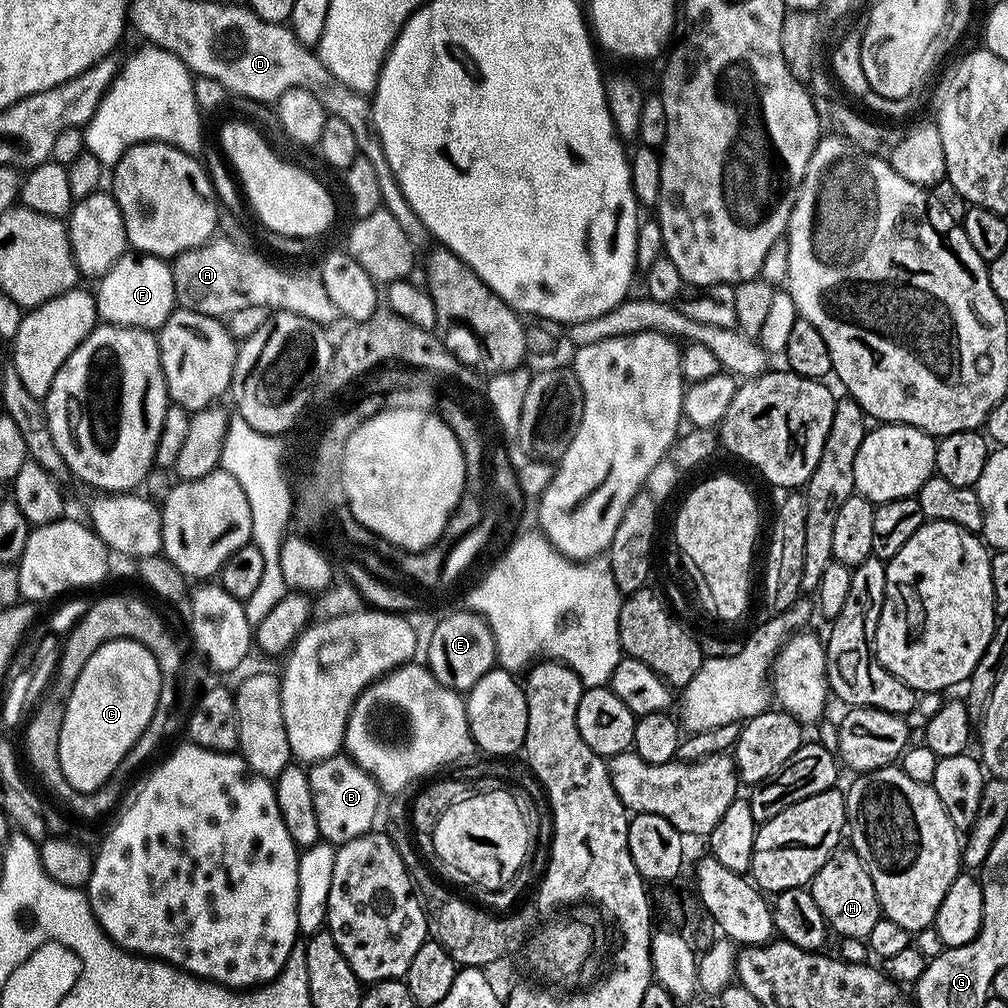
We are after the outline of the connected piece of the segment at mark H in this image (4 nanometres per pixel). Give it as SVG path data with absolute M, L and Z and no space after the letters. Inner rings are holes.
M841 847L830 858L826 858L822 870L814 874L810 891L818 910L824 915L827 927L840 936L863 941L870 934L874 922L882 918L878 894L874 894L874 882L870 882L870 874L862 858L858 858L851 847Z

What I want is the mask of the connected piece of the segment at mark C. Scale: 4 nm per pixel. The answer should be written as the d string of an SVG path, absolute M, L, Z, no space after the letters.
M134 640L106 642L99 646L90 660L82 667L73 692L66 702L65 717L62 718L61 737L58 738L58 762L62 772L74 790L97 792L111 778L127 752L138 742L139 736L154 716L158 706L160 674L158 662L144 645Z

